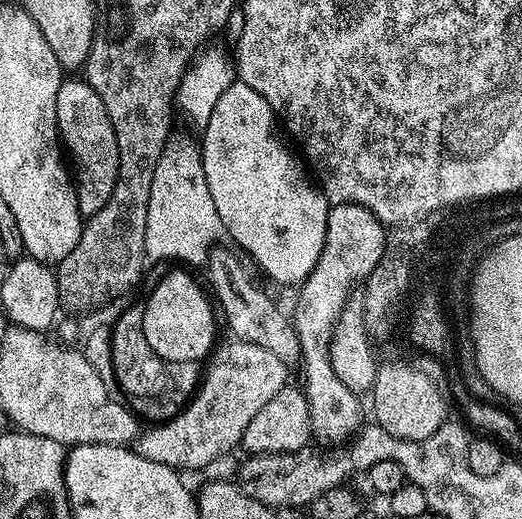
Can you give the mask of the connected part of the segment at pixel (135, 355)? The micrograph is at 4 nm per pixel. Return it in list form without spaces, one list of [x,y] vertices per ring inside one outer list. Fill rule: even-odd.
[[[137,302],[132,308],[125,309],[115,324],[110,325],[110,330],[115,381],[124,393],[127,391],[129,395],[140,396],[143,400],[168,400],[171,404],[178,400],[187,402],[194,397],[201,383],[200,365],[196,362],[169,362],[154,352],[149,342],[145,342],[142,303]]]

